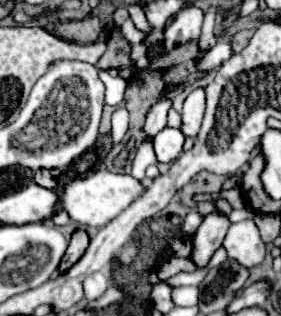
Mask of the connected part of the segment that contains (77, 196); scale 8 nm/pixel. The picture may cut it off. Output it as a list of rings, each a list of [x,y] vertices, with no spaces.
[[[100,167],[65,185],[64,190],[60,192],[60,202],[72,220],[88,228],[102,228],[110,220],[114,220],[120,212],[124,212],[142,194],[144,194],[144,184],[136,180],[132,174],[116,174]]]

